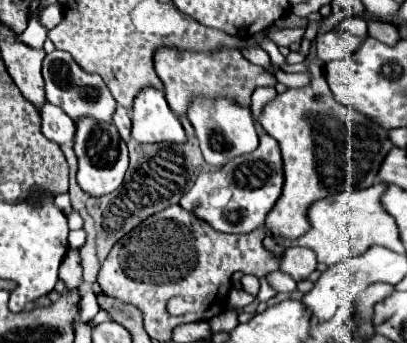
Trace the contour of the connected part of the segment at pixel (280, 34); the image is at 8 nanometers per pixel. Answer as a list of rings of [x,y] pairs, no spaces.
[[[272,26],[268,29],[269,38],[279,47],[289,47],[294,42],[301,41],[305,34],[305,29],[278,29]]]

